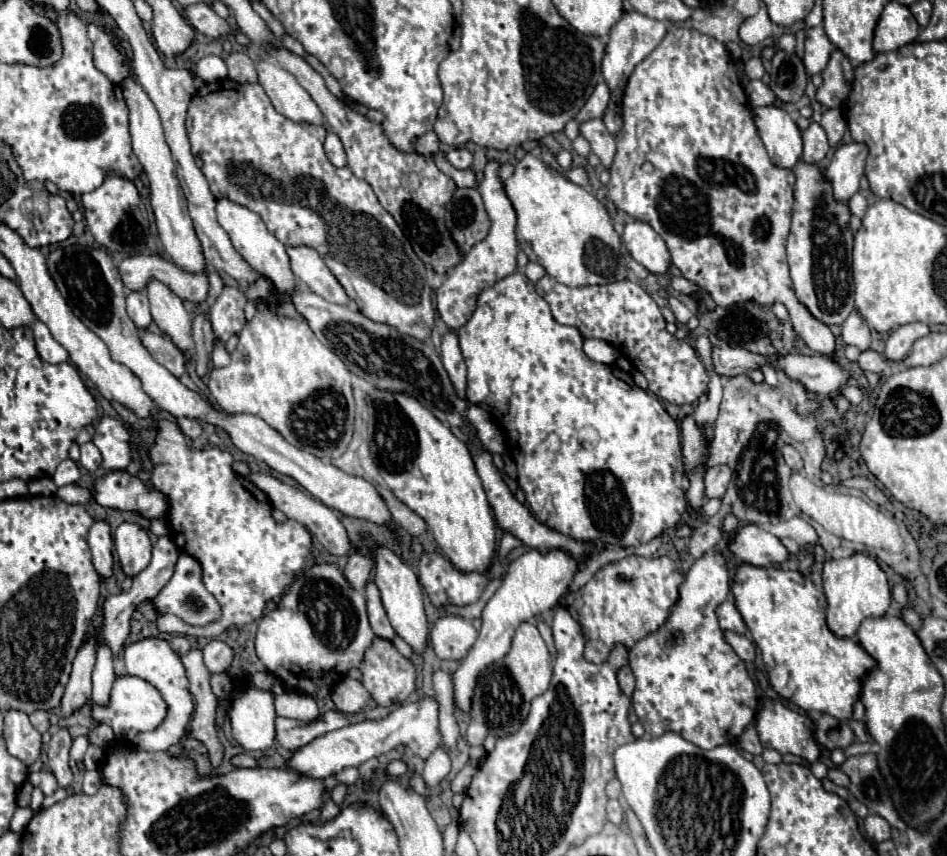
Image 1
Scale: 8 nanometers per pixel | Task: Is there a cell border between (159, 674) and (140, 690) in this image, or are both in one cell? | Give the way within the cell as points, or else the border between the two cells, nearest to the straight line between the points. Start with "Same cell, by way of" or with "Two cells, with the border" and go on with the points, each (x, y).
Two cells, with the border (124, 672), (148, 681), (161, 692), (161, 697), (163, 697), (168, 705), (166, 718), (161, 725), (154, 731), (139, 733), (131, 745)

